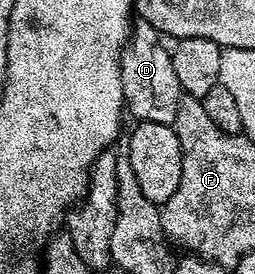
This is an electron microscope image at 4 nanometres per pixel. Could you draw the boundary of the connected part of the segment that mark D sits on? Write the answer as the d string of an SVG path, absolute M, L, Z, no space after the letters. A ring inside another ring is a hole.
M142 18L131 26L130 35L121 53L121 91L123 104L134 119L173 125L181 98L184 96L176 71L172 68L171 52L164 47L158 29Z

